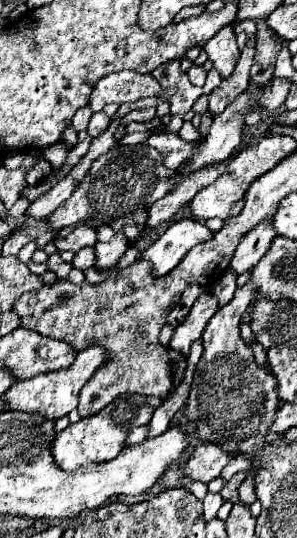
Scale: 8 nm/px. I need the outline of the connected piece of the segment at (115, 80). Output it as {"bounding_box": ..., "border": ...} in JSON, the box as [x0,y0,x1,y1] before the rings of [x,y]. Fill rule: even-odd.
{"bounding_box":[89,72,161,112],"border":[[[113,72],[99,80],[95,84],[89,108],[95,112],[101,112],[107,104],[125,104],[135,102],[139,98],[147,96],[159,96],[161,86],[153,76],[139,76],[139,72]]]}

